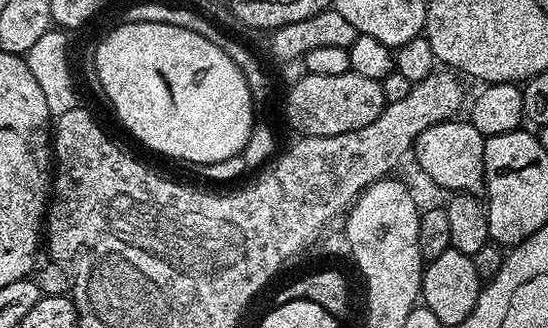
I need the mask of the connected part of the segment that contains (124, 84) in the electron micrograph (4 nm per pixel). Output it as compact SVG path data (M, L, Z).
M135 22L127 24L118 23L118 28L113 28L101 40L101 45L97 48L97 53L93 56L93 64L97 67L97 80L101 83L101 88L105 91L107 99L113 103L113 108L117 111L117 116L121 119L121 124L138 140L141 144L146 144L153 152L162 152L165 156L174 156L177 160L186 160L189 164L206 164L212 166L215 164L225 164L233 156L239 156L243 146L247 146L247 138L251 138L251 130L255 123L253 111L253 95L247 86L247 78L243 78L243 70L215 46L215 42L207 42L203 34L195 34L191 30L183 30L183 26L171 26L163 22Z

